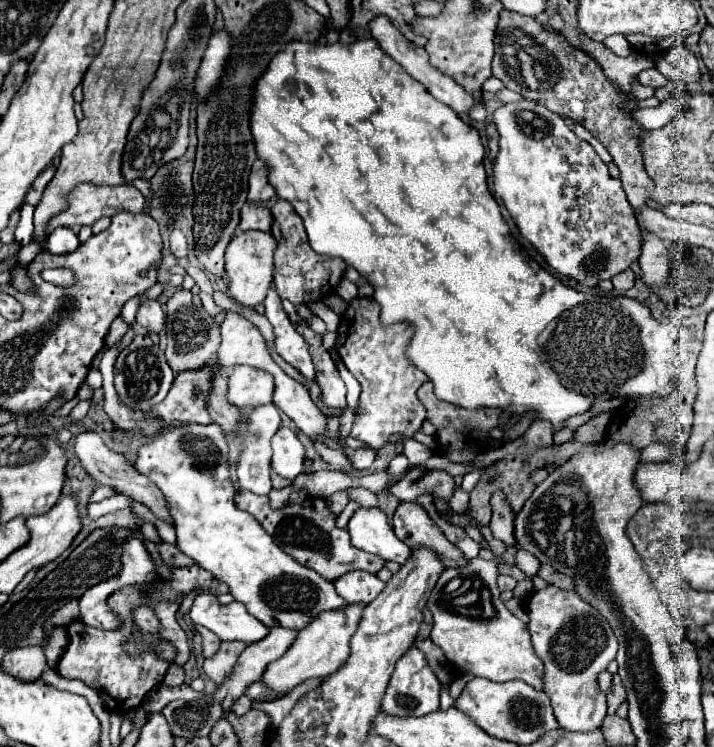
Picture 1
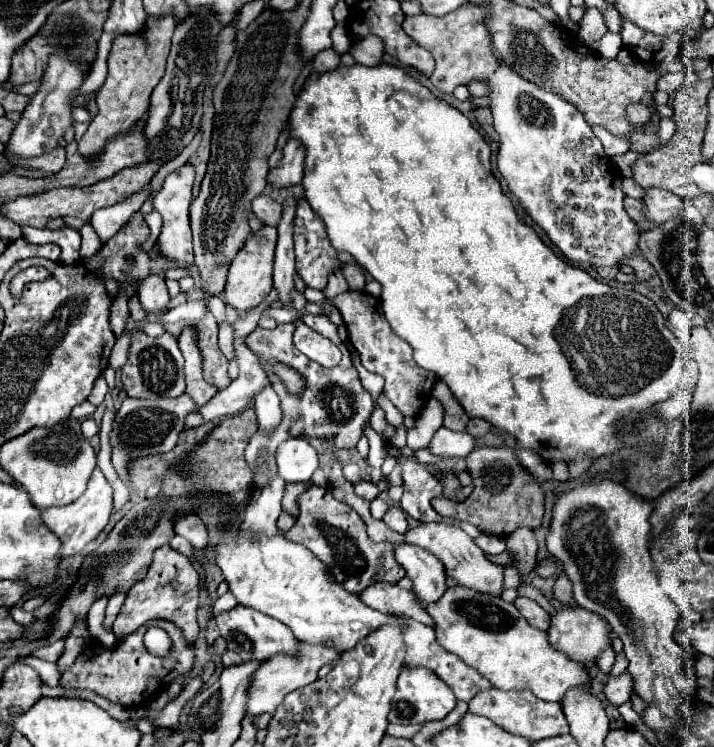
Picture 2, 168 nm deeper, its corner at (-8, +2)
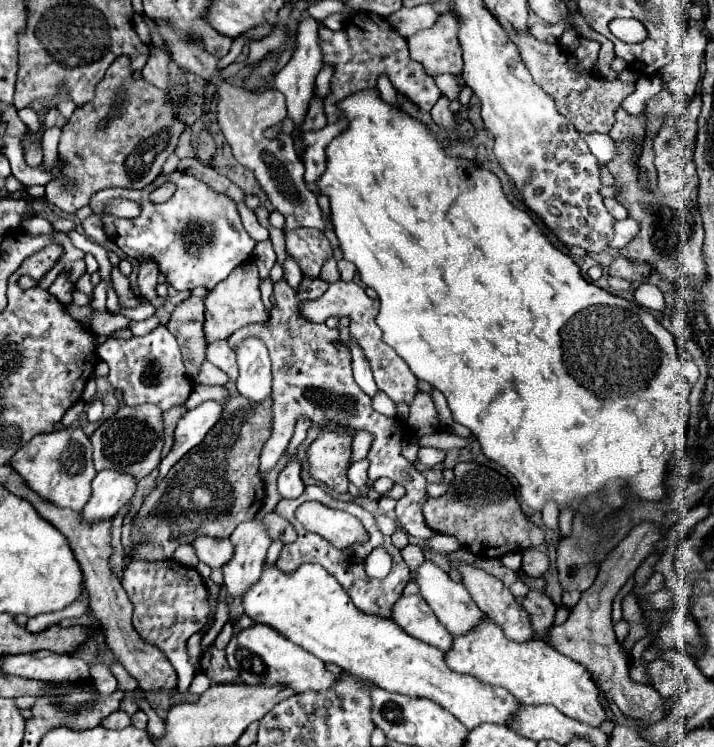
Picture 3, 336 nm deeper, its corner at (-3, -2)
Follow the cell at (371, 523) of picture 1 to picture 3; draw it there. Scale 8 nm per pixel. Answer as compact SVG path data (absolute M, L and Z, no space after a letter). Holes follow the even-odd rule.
M425 560L417 570L415 570L415 582L419 586L419 594L423 596L423 600L431 606L433 614L437 616L437 620L451 632L451 634L465 634L469 632L469 628L477 626L485 614L473 604L469 592L465 592L463 584L455 582L449 578L449 574L439 568L433 560Z

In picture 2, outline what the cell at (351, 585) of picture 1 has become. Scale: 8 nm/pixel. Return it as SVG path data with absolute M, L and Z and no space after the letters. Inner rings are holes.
M372 584L368 586L360 598L366 602L366 606L376 608L382 614L392 614L392 616L404 616L418 620L426 626L436 626L432 616L426 612L426 608L420 604L416 594L412 590L402 590L396 584Z

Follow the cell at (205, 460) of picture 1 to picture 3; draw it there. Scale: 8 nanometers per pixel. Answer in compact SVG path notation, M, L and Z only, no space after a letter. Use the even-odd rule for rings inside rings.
M265 564L261 578L249 590L241 594L241 602L243 602L245 614L251 620L275 628L285 638L289 638L293 644L311 652L319 660L333 662L355 676L373 680L375 686L385 688L389 692L401 692L407 696L421 696L421 698L437 700L437 704L449 710L467 730L483 722L507 724L511 714L517 710L519 702L505 688L485 686L473 676L453 672L443 660L443 650L405 634L391 618L381 618L381 616L373 616L373 614L365 614L357 610L351 598L343 592L341 584L331 574L327 574L325 568L319 564L301 564L293 572L281 570L277 564Z

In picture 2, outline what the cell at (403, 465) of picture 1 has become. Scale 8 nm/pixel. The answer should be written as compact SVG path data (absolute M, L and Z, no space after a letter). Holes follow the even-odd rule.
M430 398L424 406L424 410L418 414L416 424L412 430L408 430L408 448L412 452L426 448L428 442L432 440L434 432L442 426L444 418L444 408L436 398Z

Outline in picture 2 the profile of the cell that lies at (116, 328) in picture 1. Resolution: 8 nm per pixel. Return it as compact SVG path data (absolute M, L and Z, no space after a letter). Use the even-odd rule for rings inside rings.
M133 296L128 302L128 308L130 311L130 317L137 319L137 322L141 322L146 317L146 312L142 308L137 296Z

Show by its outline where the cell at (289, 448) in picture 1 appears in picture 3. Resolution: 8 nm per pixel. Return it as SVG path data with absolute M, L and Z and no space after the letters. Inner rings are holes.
M301 420L301 424L297 424L295 436L291 438L291 442L289 442L289 446L285 450L287 464L279 472L279 478L277 478L277 488L279 488L281 498L297 498L305 490L305 484L301 480L301 462L297 458L297 448L299 448L301 440L305 438L309 426L311 424L305 424L305 420Z

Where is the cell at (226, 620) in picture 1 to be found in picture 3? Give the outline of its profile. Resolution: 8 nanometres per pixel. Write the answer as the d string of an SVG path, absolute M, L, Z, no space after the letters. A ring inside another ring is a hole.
M253 624L239 630L225 646L225 654L229 666L239 672L239 678L245 684L285 684L295 688L295 692L319 692L329 688L337 680L335 674L325 670L325 664L321 660L309 656L309 652L297 648L297 644L293 644L267 624Z

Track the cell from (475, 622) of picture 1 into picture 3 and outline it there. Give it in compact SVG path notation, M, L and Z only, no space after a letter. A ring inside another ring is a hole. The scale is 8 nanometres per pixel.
M489 618L481 620L481 624L477 624L467 634L453 636L451 648L445 652L445 662L459 674L471 674L483 684L509 690L521 704L551 704L565 716L581 720L589 726L599 726L605 720L603 702L585 666L569 660L543 640L509 640L503 634L501 626L497 626Z

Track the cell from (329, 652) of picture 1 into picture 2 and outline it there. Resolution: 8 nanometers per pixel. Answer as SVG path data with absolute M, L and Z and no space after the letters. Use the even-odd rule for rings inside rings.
M300 642L300 656L274 656L274 660L268 660L266 664L260 664L260 668L250 678L250 690L248 690L248 706L246 716L258 716L258 714L274 714L278 704L284 700L286 694L304 688L306 684L312 684L318 676L318 670L324 664L336 662L340 658L338 652L334 652L328 646L314 646L314 644L302 644Z

